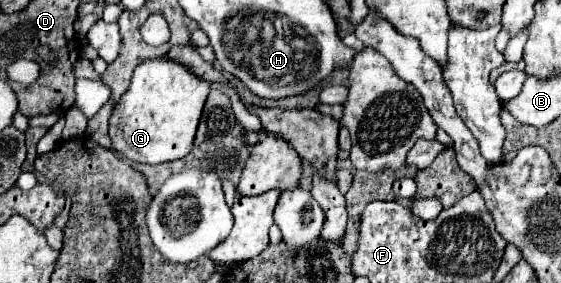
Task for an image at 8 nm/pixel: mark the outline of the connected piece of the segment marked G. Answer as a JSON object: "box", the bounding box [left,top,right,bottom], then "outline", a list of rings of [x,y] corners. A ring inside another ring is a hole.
{"box":[109,58,211,164],"outline":[[[169,58],[145,60],[135,68],[129,90],[121,96],[109,120],[113,150],[141,164],[163,164],[179,160],[193,148],[193,138],[211,84],[193,76]]]}

